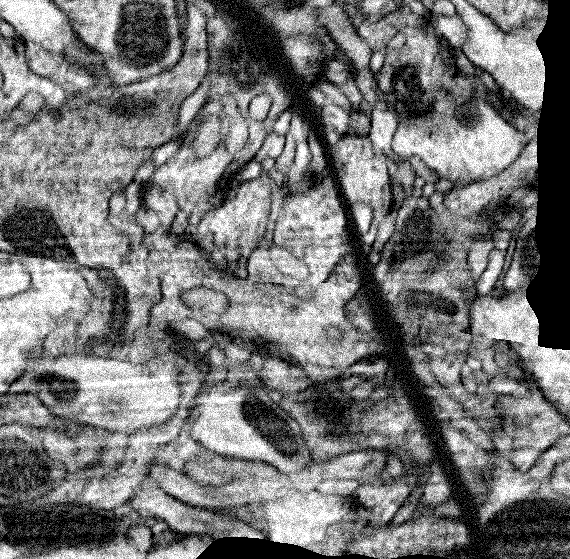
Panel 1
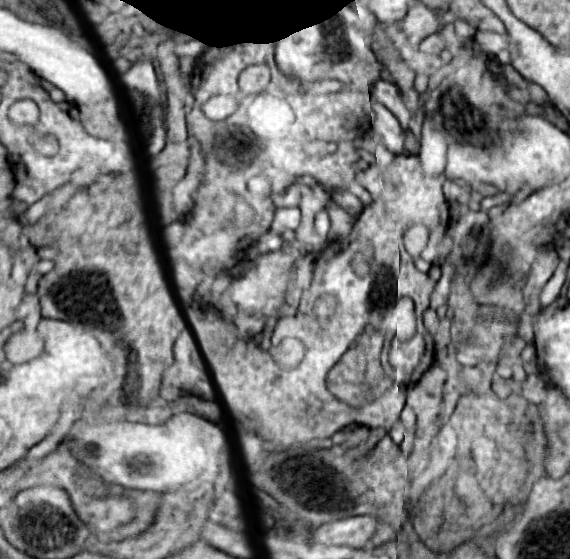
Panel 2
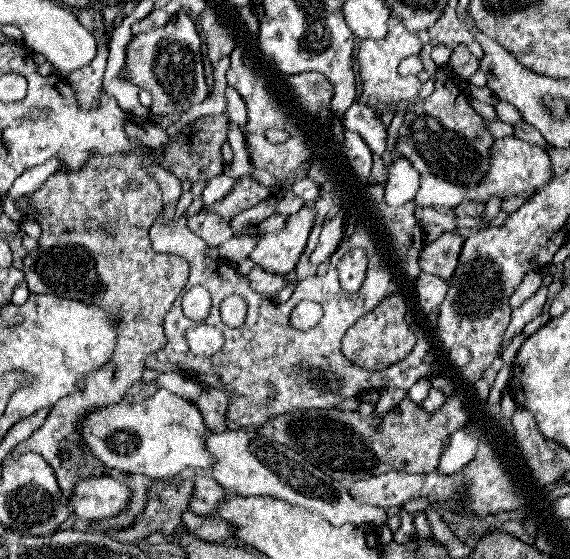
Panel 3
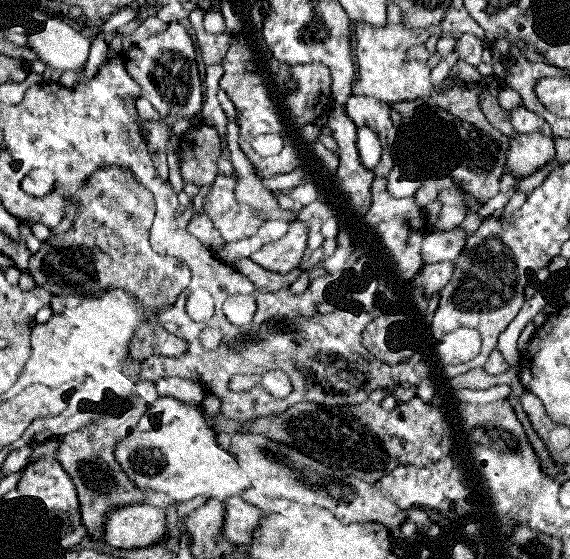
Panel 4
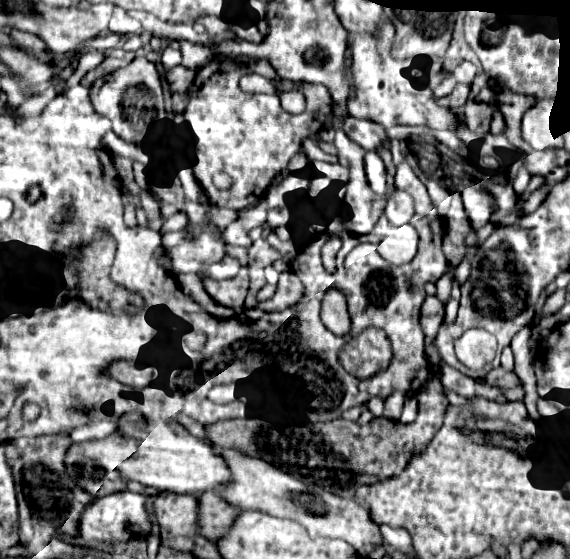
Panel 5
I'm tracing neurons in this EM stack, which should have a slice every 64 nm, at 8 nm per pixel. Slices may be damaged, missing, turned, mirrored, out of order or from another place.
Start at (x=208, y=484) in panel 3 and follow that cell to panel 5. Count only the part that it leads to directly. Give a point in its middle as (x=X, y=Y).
(x=215, y=517)

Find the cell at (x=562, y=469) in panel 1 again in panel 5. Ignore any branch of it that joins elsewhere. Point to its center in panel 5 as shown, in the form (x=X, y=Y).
(x=492, y=476)

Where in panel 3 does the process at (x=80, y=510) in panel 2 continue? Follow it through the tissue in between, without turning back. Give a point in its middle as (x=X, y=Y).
(x=98, y=498)

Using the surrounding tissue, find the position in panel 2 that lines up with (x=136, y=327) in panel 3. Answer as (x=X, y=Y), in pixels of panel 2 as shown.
(x=148, y=352)

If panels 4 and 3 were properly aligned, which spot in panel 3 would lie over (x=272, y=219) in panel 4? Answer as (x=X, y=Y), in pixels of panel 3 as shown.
(x=276, y=212)

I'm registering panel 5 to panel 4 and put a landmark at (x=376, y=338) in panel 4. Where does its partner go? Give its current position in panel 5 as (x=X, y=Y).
(x=346, y=357)

